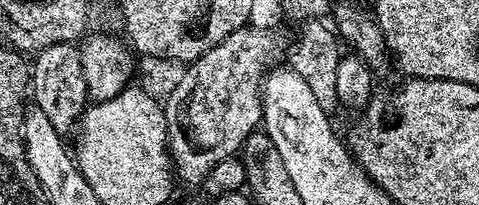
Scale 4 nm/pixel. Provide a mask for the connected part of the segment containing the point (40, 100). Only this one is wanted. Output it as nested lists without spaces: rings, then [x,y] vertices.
[[[76,43],[72,44],[56,44],[55,46],[47,46],[42,52],[36,53],[35,59],[31,64],[31,100],[39,110],[43,110],[43,114],[47,114],[47,118],[51,121],[51,126],[55,126],[55,130],[62,138],[69,135],[80,125],[81,116],[85,113],[87,105],[90,103],[91,97],[87,90],[87,78],[83,74],[83,62],[81,61],[81,50]]]

